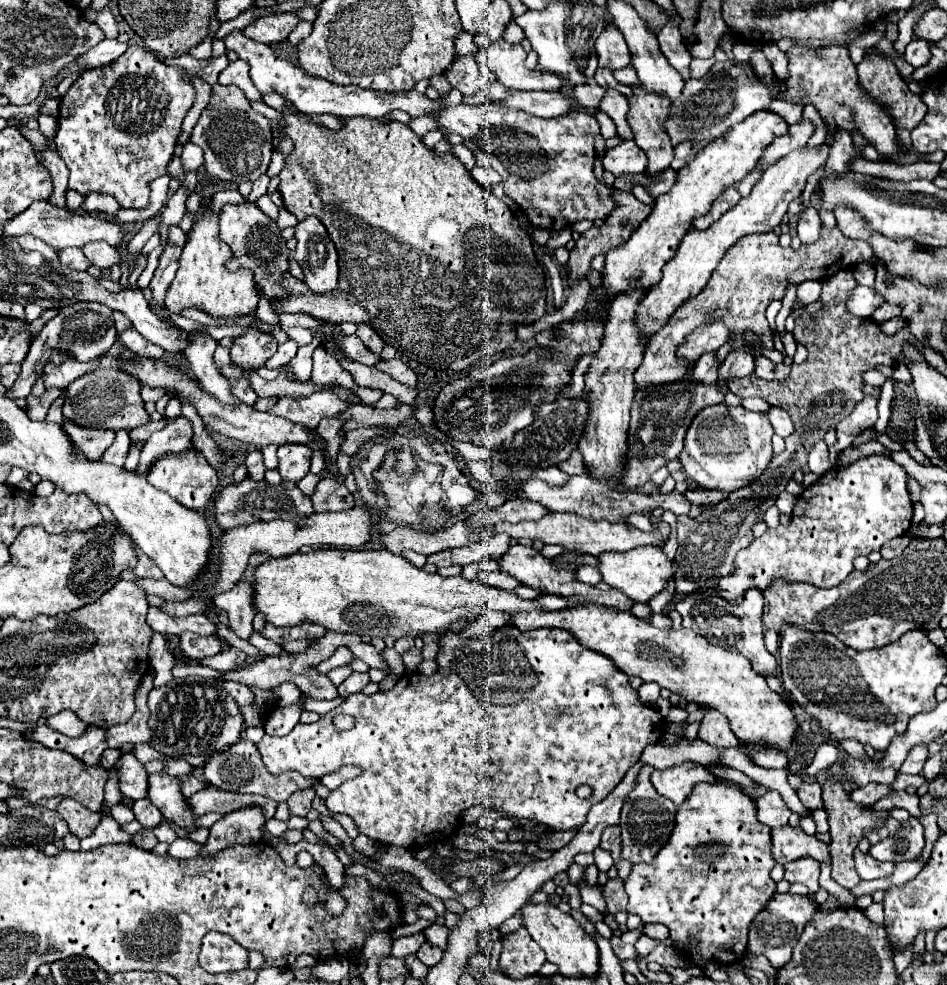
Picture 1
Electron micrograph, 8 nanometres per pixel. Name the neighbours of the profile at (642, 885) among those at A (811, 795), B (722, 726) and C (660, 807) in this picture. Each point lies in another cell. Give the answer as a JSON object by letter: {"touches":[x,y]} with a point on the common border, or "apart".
{"A":"apart","B":"apart","C":{"touches":[663,844]}}

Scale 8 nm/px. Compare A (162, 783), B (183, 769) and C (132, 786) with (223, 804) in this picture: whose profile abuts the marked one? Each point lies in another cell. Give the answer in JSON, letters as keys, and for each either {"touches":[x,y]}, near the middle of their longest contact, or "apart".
{"A":{"touches":[190,808]},"B":"apart","C":"apart"}

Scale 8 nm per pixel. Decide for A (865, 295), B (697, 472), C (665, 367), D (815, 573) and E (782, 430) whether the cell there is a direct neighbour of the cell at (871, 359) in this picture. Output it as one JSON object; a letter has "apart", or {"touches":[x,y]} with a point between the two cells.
{"A":{"touches":[852,313]},"B":{"touches":[754,479]},"C":{"touches":[835,272]},"D":{"touches":[733,564]},"E":{"touches":[790,418]}}

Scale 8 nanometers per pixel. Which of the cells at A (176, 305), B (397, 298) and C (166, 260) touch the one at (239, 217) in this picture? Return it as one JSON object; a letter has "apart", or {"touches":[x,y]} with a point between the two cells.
{"A":{"touches":[232,257]},"B":{"touches":[281,287]},"C":"apart"}

